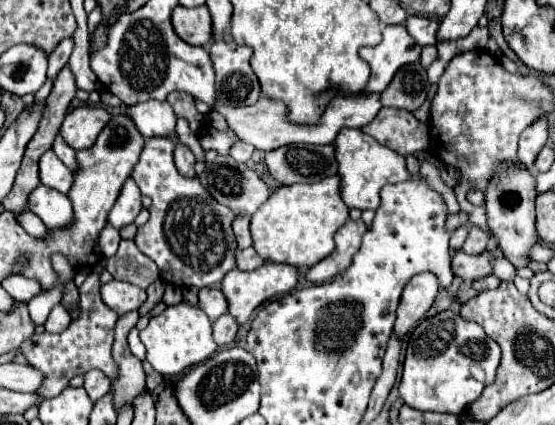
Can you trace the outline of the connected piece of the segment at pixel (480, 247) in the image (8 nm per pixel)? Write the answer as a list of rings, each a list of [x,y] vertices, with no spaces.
[[[474,225],[474,227],[470,229],[470,233],[468,233],[466,243],[464,243],[464,253],[470,253],[470,255],[478,255],[478,253],[482,253],[482,251],[486,249],[490,237],[492,237],[492,233],[482,231],[480,227]]]

